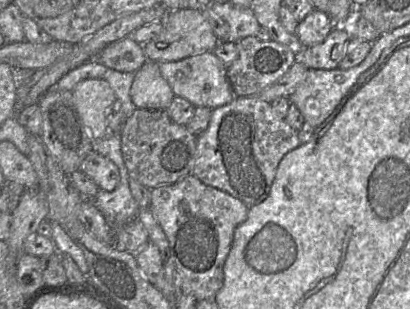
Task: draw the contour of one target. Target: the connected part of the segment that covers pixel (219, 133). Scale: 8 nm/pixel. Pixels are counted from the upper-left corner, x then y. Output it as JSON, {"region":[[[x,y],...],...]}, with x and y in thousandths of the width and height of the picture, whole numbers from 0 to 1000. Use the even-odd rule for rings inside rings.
{"region":[[[629,311],[573,314],[561,337],[515,359],[507,414],[480,443],[466,563],[500,599],[546,618],[602,670],[615,670],[641,654],[656,631],[680,524],[693,502],[732,469],[727,424],[720,424],[695,385],[680,382],[659,333]]]}

